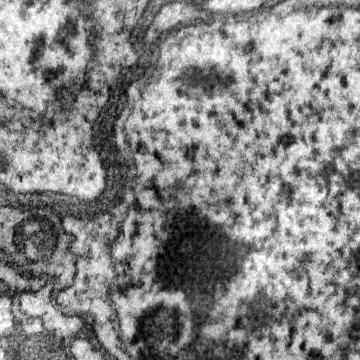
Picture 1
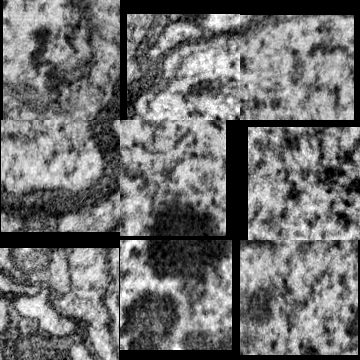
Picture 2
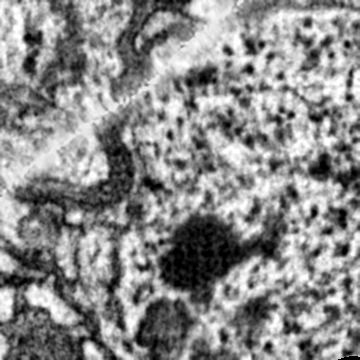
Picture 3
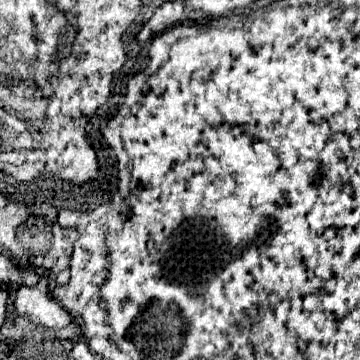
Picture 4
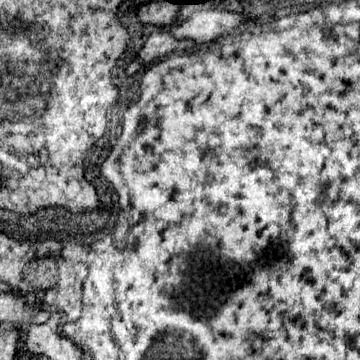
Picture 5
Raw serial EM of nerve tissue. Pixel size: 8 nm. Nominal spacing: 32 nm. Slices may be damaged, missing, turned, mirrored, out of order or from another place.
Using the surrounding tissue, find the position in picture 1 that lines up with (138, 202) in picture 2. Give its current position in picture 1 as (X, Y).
(150, 215)

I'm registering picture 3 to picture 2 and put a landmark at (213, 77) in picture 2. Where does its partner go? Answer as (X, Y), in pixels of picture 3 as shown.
(206, 62)

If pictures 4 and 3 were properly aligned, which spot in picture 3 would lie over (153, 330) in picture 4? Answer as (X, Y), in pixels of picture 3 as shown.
(159, 331)

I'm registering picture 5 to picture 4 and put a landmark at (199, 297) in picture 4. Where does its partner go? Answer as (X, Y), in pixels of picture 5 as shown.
(211, 324)

